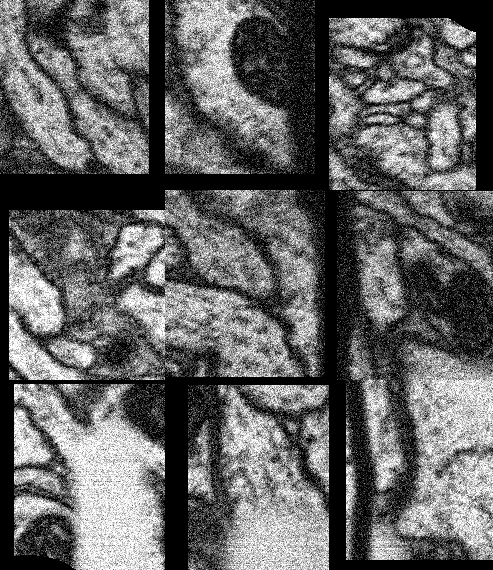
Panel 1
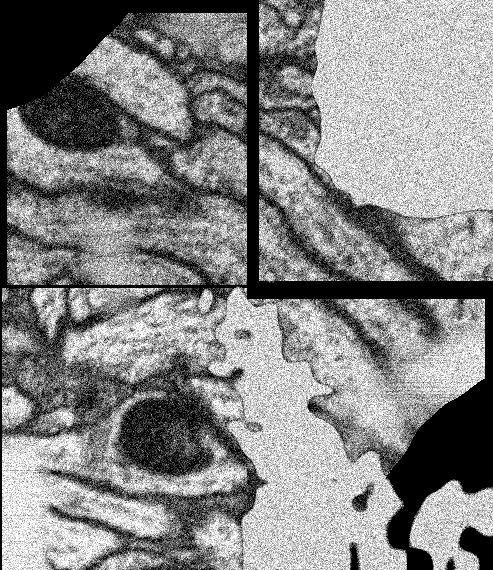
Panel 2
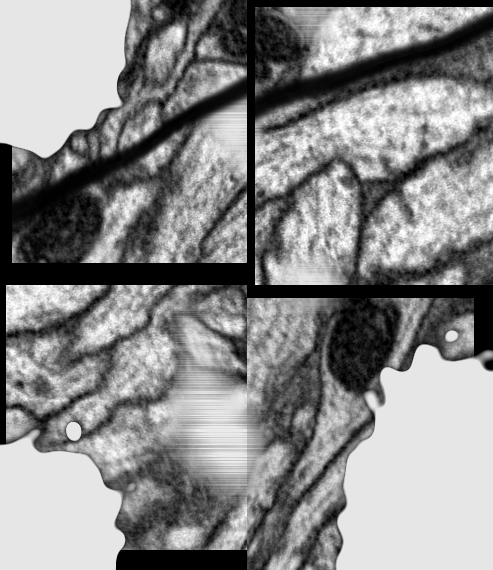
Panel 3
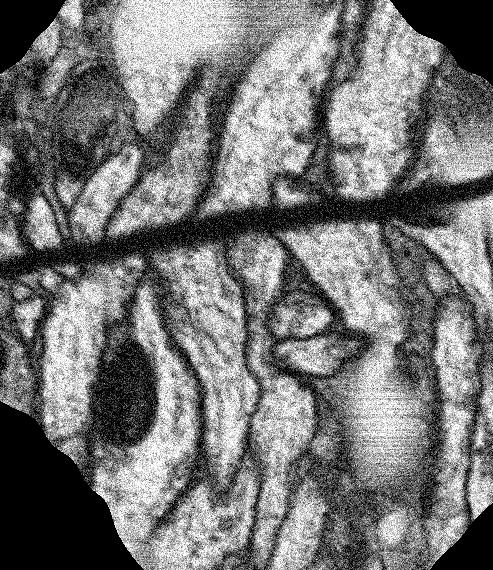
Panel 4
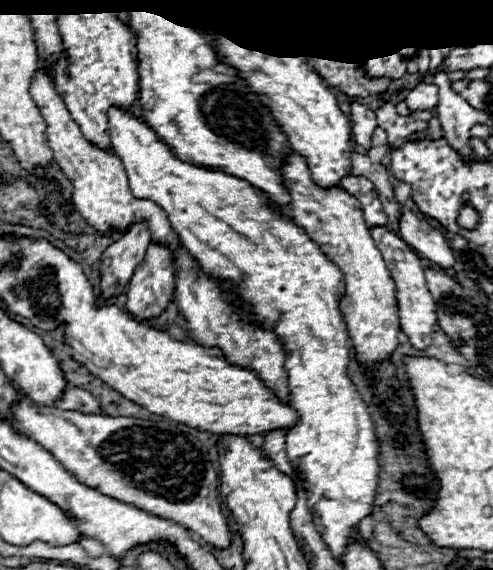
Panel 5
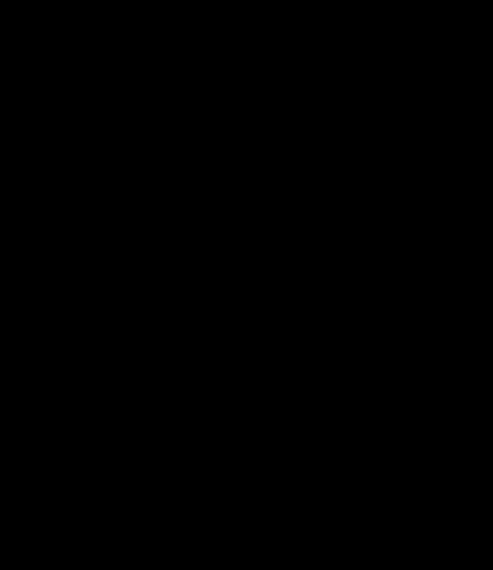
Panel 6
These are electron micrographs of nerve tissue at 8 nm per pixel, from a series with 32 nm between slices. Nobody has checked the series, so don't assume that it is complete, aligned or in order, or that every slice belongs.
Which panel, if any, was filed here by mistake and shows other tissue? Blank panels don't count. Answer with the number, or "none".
none

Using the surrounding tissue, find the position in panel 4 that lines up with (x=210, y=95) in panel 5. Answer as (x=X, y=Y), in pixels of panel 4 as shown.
(x=128, y=433)

